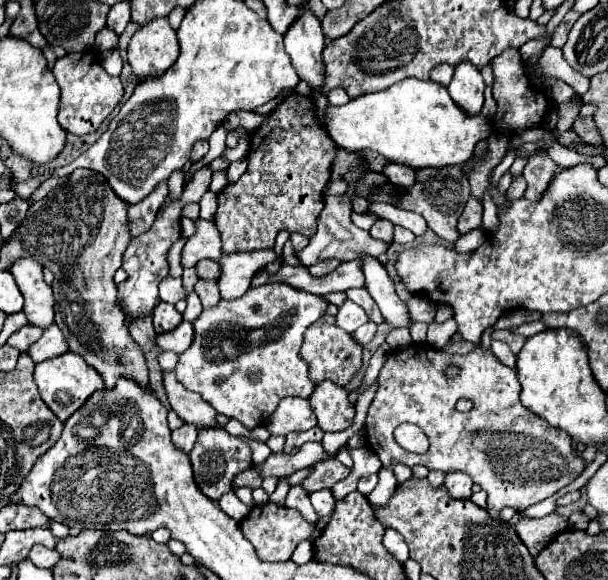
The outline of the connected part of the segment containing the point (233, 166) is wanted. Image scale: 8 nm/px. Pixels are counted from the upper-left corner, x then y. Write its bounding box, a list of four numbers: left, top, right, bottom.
[228,159,248,183]

